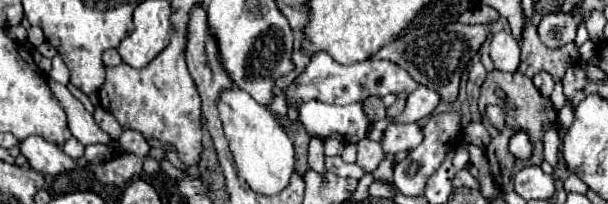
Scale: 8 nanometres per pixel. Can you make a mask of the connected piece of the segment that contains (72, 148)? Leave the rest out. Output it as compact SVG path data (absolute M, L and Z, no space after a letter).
M71 137L65 145L63 145L63 151L71 157L71 159L79 159L79 157L83 157L83 145L75 139L75 137Z

